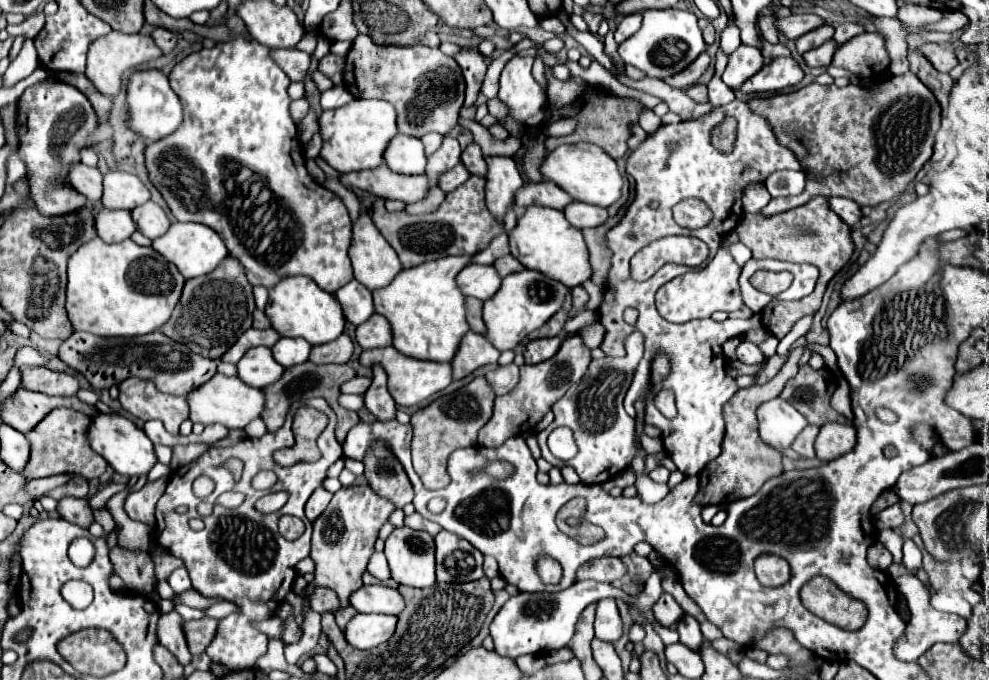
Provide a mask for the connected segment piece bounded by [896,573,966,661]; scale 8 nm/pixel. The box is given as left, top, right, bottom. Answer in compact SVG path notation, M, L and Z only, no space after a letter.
M902 573L898 579L896 579L896 585L898 585L898 591L908 599L908 605L910 605L910 613L912 613L912 619L908 623L908 629L904 631L900 643L896 643L896 657L898 659L904 659L904 661L916 661L924 651L928 651L934 643L950 643L950 641L958 641L960 635L964 633L966 629L966 619L960 617L960 615L954 615L954 613L942 613L938 615L938 611L928 603L928 591L924 589L922 581L912 575L912 573Z

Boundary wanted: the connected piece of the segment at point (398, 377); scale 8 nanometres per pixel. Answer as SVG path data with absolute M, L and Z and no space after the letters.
M378 347L378 349L366 349L360 355L360 363L362 365L372 365L372 363L380 363L386 373L388 373L388 391L392 395L392 399L396 401L396 405L402 407L412 407L422 403L424 399L428 399L430 395L446 389L452 383L452 365L450 363L434 363L434 361L418 361L412 357L402 355L400 351L396 351L394 347Z

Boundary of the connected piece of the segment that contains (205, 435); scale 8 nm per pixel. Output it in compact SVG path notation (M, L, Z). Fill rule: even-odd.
M220 423L206 425L206 429L202 431L202 435L194 435L194 441L190 441L190 443L198 443L198 441L202 441L202 443L216 443L216 441L220 441L226 433L228 433L228 429L226 429L224 425L220 425Z

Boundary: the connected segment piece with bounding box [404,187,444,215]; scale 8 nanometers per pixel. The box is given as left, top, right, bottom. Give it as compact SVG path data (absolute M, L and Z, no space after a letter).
M434 187L432 189L432 195L426 199L426 201L420 201L420 203L414 203L414 205L406 205L406 213L408 215L420 215L420 213L432 213L436 211L436 207L440 207L440 203L444 201L444 191L440 187Z

